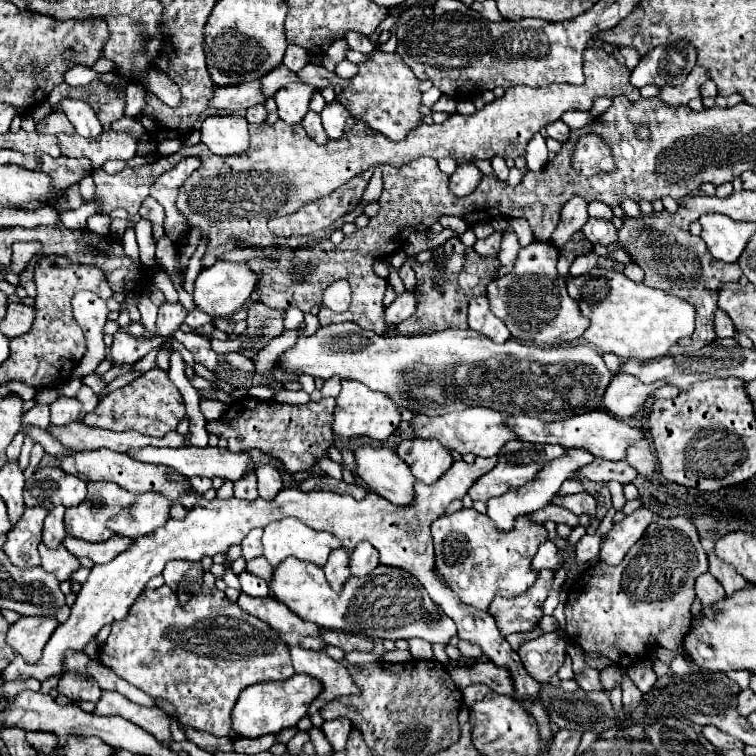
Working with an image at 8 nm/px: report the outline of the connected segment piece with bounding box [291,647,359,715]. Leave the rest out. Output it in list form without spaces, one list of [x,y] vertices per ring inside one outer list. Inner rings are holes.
[[[291,647],[291,659],[295,673],[307,673],[323,683],[323,693],[311,703],[309,715],[319,711],[325,703],[345,697],[359,695],[359,687],[353,683],[349,669],[339,661],[331,659],[325,651],[311,651],[301,647]]]

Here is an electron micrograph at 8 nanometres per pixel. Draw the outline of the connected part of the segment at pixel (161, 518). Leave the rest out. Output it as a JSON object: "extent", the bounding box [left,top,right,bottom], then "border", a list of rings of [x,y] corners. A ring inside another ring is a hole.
{"extent":[107,493,169,539],"border":[[[143,493],[137,495],[135,503],[127,507],[125,511],[117,513],[113,519],[109,519],[107,527],[119,537],[137,539],[137,537],[149,537],[153,531],[167,523],[169,519],[169,505],[163,495],[159,493]]]}

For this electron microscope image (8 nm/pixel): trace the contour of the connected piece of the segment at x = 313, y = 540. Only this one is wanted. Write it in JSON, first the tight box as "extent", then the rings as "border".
{"extent":[263,517,343,567],"border":[[[287,517],[265,527],[263,533],[263,557],[277,567],[283,559],[297,557],[307,563],[323,567],[333,549],[343,547],[337,537],[327,531],[315,531],[299,519]]]}

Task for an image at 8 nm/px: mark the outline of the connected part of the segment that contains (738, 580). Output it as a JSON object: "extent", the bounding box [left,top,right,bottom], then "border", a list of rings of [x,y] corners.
{"extent":[709,551,747,595],"border":[[[709,551],[709,573],[713,577],[717,577],[717,581],[725,587],[725,593],[727,595],[733,595],[737,589],[745,587],[747,581],[745,577],[741,577],[733,565],[725,563],[723,559],[717,559],[715,551]]]}

